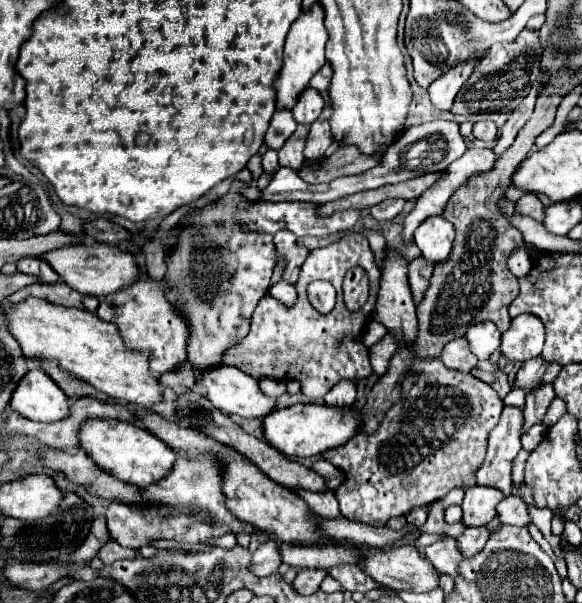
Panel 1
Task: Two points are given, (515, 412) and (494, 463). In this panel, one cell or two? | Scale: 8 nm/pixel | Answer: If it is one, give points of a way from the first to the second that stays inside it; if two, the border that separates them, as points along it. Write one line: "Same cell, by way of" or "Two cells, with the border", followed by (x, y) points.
Same cell, by way of (508, 453)

